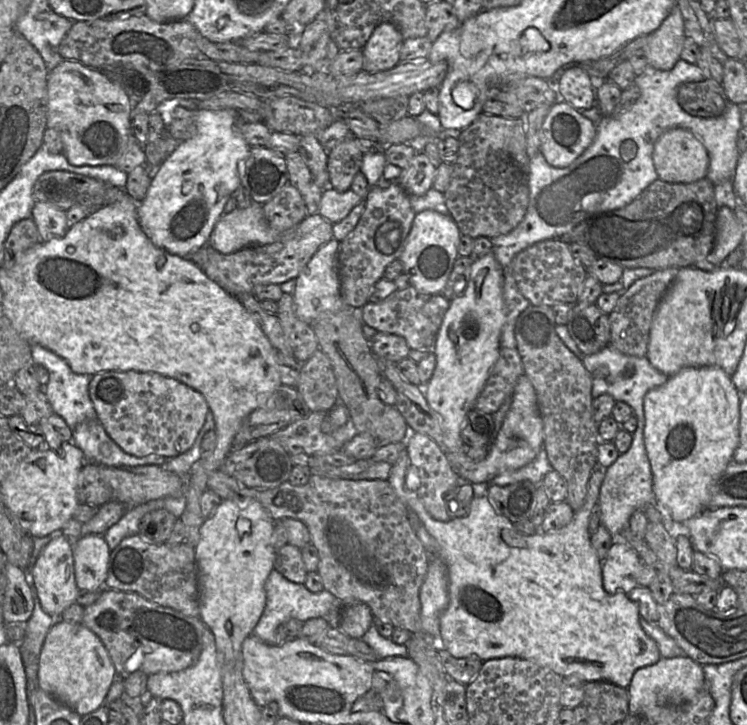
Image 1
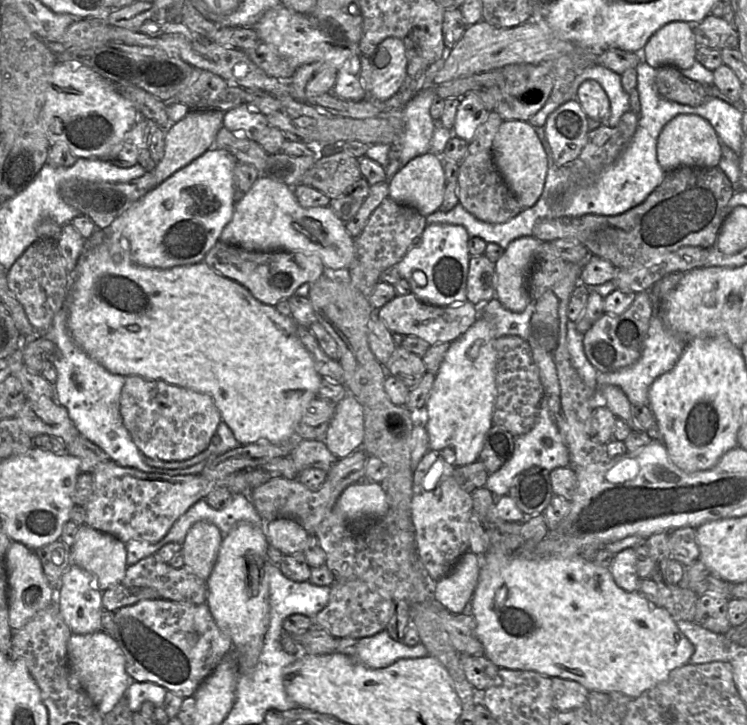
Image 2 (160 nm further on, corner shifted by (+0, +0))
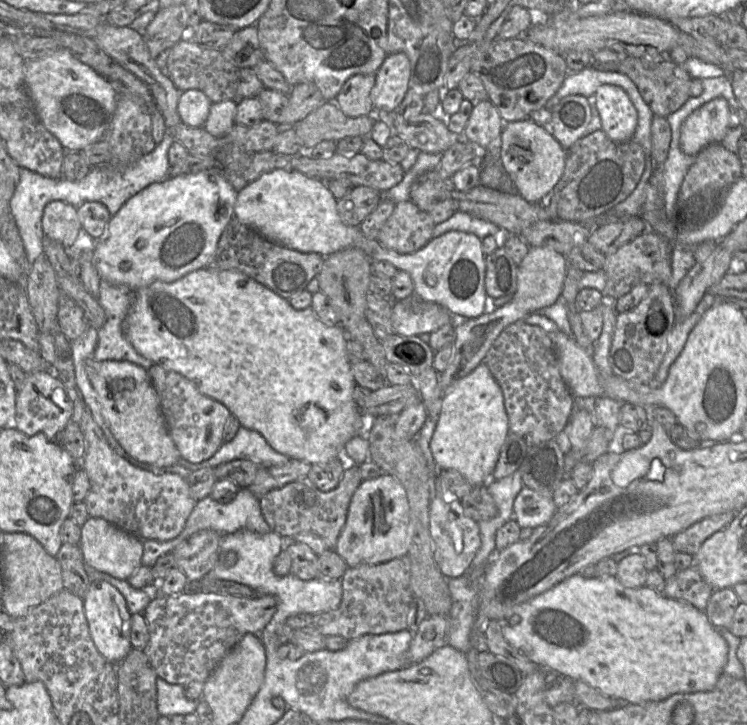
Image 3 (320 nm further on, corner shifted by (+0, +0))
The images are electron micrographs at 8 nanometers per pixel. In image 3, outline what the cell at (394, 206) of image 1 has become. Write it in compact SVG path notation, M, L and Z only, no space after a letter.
M399 202L381 228L377 241L386 249L411 254L433 238L435 225L430 213L421 210L414 202Z

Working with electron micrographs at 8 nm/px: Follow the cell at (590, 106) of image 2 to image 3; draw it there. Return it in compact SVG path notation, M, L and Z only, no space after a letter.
M602 85L594 94L601 130L617 143L631 140L638 124L638 113L628 94L619 86Z

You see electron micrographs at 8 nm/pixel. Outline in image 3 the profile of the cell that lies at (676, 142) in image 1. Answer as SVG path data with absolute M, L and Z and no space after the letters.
M718 97L692 112L681 126L680 147L695 156L710 144L719 144L729 130L731 107Z

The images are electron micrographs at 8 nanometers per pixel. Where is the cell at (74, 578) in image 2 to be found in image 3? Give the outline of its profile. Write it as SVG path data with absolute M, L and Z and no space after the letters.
M92 581L82 598L89 631L96 648L106 660L118 665L133 648L130 640L131 613L125 598L106 581Z

